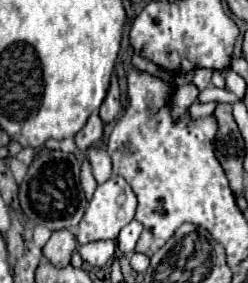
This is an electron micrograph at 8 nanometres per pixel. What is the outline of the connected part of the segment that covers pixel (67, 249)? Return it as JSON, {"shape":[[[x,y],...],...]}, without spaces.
{"shape":[[[54,231],[48,243],[44,245],[42,253],[54,267],[66,267],[70,263],[70,257],[76,249],[78,241],[70,231]]]}

